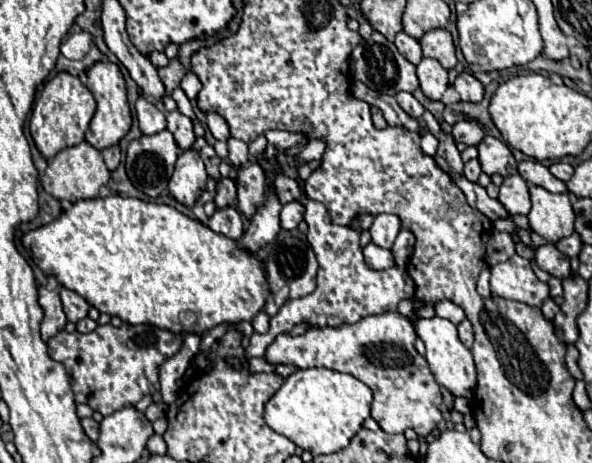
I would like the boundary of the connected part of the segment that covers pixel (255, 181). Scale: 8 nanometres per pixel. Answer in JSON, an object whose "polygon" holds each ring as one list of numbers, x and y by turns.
{"polygon":[[249,161,243,167,237,167,237,197,239,197,239,211,249,219,257,211,257,205,265,201,265,189,267,189,267,175,261,169,259,163]]}

